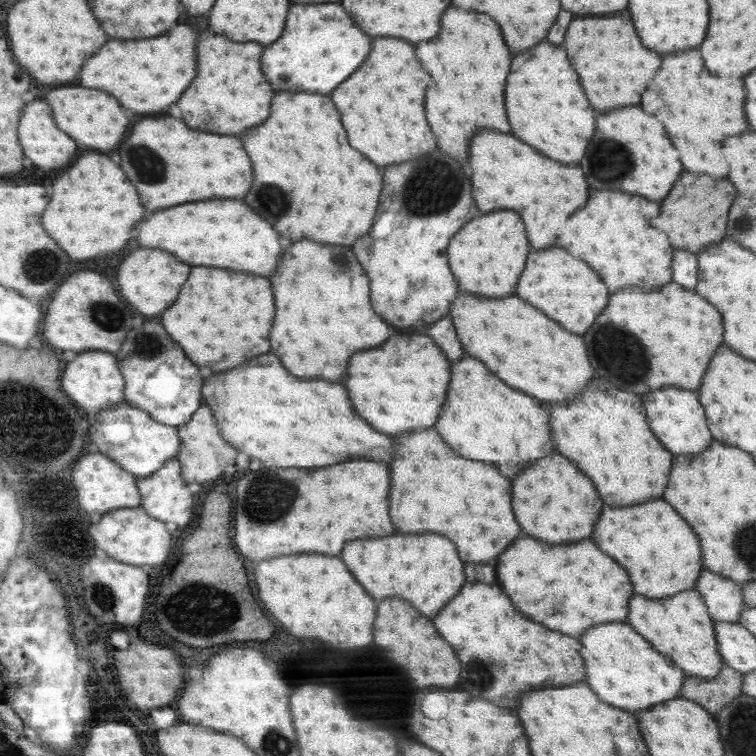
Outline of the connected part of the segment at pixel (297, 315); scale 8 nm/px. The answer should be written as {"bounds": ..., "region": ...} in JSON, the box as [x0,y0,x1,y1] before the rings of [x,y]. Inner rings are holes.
{"bounds":[274,240,390,382],"region":[[[302,240],[286,248],[286,258],[274,278],[278,298],[278,322],[274,322],[274,354],[286,362],[286,370],[298,378],[326,378],[340,382],[350,354],[384,344],[390,326],[370,306],[368,276],[350,248]]]}

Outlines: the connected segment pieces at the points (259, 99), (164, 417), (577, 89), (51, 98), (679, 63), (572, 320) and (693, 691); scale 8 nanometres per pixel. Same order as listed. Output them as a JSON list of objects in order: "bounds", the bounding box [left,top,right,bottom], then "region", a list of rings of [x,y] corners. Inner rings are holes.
[{"bounds":[178,36,274,134],"region":[[[210,36],[198,42],[198,62],[202,62],[202,74],[198,74],[198,82],[194,82],[194,86],[182,94],[182,102],[178,102],[184,122],[190,122],[194,130],[210,130],[212,134],[240,134],[246,128],[262,124],[270,116],[274,90],[260,70],[260,56],[262,46],[256,42],[232,42],[224,36]]]},{"bounds":[116,322,202,427],"region":[[[144,322],[140,330],[129,330],[116,357],[125,379],[124,400],[131,406],[148,411],[158,422],[173,427],[185,425],[200,409],[202,376],[160,324]]]},{"bounds":[506,42,596,162],"region":[[[542,42],[534,50],[525,50],[514,56],[514,74],[510,74],[510,86],[506,86],[506,110],[510,110],[514,134],[518,134],[522,142],[530,142],[530,146],[542,150],[542,154],[554,158],[556,162],[580,162],[596,128],[594,108],[588,104],[588,98],[580,86],[580,78],[566,58],[566,50],[548,42]]]},{"bounds":[45,86,130,150],"region":[[[64,86],[48,92],[45,101],[49,106],[54,106],[54,114],[58,114],[58,126],[62,126],[66,134],[74,134],[74,138],[78,138],[78,144],[86,148],[112,150],[126,138],[130,120],[122,114],[118,100],[106,92],[86,90],[80,86]]]},{"bounds":[642,50,748,178],"region":[[[682,50],[682,54],[666,54],[666,62],[662,62],[658,78],[650,82],[646,98],[642,98],[642,108],[666,122],[666,130],[670,130],[670,138],[674,138],[674,146],[682,150],[682,162],[686,162],[688,172],[724,178],[728,174],[728,164],[722,156],[722,138],[738,136],[748,130],[744,98],[746,90],[742,78],[736,78],[734,84],[722,82],[722,78],[712,76],[704,68],[698,50]]]},{"bounds":[516,246,608,334],"region":[[[556,246],[534,250],[534,254],[530,254],[530,262],[526,262],[526,274],[522,274],[516,296],[526,298],[532,306],[536,304],[538,310],[546,310],[550,318],[562,322],[562,326],[566,326],[566,330],[574,330],[574,334],[584,334],[608,302],[608,290],[598,274]]]},{"bounds":[681,665,744,716],"region":[[[724,665],[711,679],[685,675],[681,697],[700,703],[712,716],[742,696],[744,674]]]}]

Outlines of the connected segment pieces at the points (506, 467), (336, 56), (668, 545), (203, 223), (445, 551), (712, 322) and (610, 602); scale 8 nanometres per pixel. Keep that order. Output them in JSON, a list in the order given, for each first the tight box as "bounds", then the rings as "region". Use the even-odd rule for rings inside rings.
[{"bounds":[434,358,556,478],"region":[[[462,358],[454,364],[450,402],[446,402],[446,410],[442,410],[442,422],[434,428],[462,458],[492,462],[506,478],[514,478],[528,462],[556,452],[544,406],[533,395],[520,394],[506,386],[480,360]]]},{"bounds":[262,2,370,94],"region":[[[338,2],[296,4],[294,10],[290,10],[290,22],[286,22],[286,34],[282,34],[282,42],[274,42],[274,46],[266,48],[266,58],[262,58],[262,66],[266,66],[266,78],[274,82],[274,90],[278,92],[330,94],[338,84],[348,80],[352,72],[356,72],[356,68],[368,56],[370,48],[370,36],[366,36],[360,28],[354,26],[350,16]]]},{"bounds":[594,500,704,599],"region":[[[664,500],[624,508],[606,506],[598,521],[598,530],[594,530],[594,542],[630,570],[634,590],[646,594],[646,598],[666,599],[694,589],[704,568],[696,534]]]},{"bounds":[138,200,282,276],"region":[[[206,200],[206,202],[190,202],[186,206],[174,206],[170,210],[154,212],[142,226],[138,226],[138,244],[143,248],[160,248],[170,250],[170,254],[178,254],[182,262],[190,262],[192,266],[214,266],[228,268],[238,272],[252,272],[258,276],[270,276],[276,264],[280,264],[282,244],[278,232],[258,214],[254,214],[242,200]]]},{"bounds":[342,534,466,616],"region":[[[392,534],[386,538],[354,540],[346,546],[342,558],[346,558],[346,566],[358,574],[358,582],[362,582],[374,598],[402,596],[408,602],[414,602],[426,616],[436,616],[466,582],[464,564],[458,558],[456,546],[438,534]]]},{"bounds":[584,280,723,394],"region":[[[672,280],[654,289],[628,286],[616,290],[606,314],[594,322],[594,330],[588,330],[584,338],[590,342],[590,358],[594,358],[598,376],[620,390],[642,394],[660,386],[678,386],[696,391],[710,358],[722,344],[722,322],[723,315],[713,303]],[[632,344],[646,348],[646,362],[638,358]]]},{"bounds":[496,536,634,639],"region":[[[522,536],[496,564],[498,582],[514,598],[514,606],[526,618],[534,618],[534,622],[542,622],[550,630],[580,639],[586,628],[590,630],[596,624],[628,622],[628,598],[634,594],[630,578],[622,566],[600,552],[588,538],[572,546],[550,546]],[[562,570],[566,582],[562,582]]]}]

